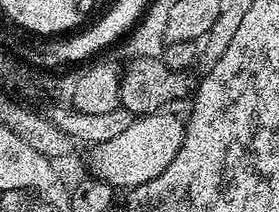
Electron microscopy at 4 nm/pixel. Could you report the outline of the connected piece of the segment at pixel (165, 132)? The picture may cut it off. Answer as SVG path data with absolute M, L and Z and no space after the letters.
M157 112L155 114L146 114L133 117L130 128L114 140L106 140L106 144L98 144L91 147L88 158L88 166L93 175L109 182L114 188L131 188L146 184L146 180L154 180L170 160L178 152L178 148L184 139L185 123L180 122L172 112Z

